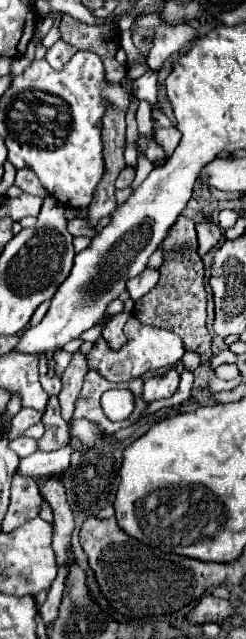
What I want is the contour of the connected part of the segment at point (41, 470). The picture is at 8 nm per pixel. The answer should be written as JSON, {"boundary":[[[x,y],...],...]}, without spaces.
{"boundary":[[[70,444],[70,446],[60,448],[60,450],[54,450],[54,452],[34,452],[28,458],[22,458],[20,460],[18,472],[24,474],[24,476],[32,476],[32,478],[64,472],[66,466],[70,464],[70,456],[76,450],[78,448]]]}

